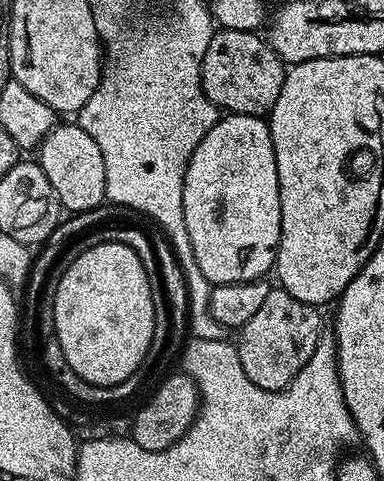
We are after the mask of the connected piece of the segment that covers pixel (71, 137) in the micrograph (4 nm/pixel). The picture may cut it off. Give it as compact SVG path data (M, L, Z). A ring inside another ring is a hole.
M56 124L41 140L38 147L38 161L50 188L58 196L61 207L68 210L92 210L95 206L105 205L106 164L102 164L102 148L79 126Z

